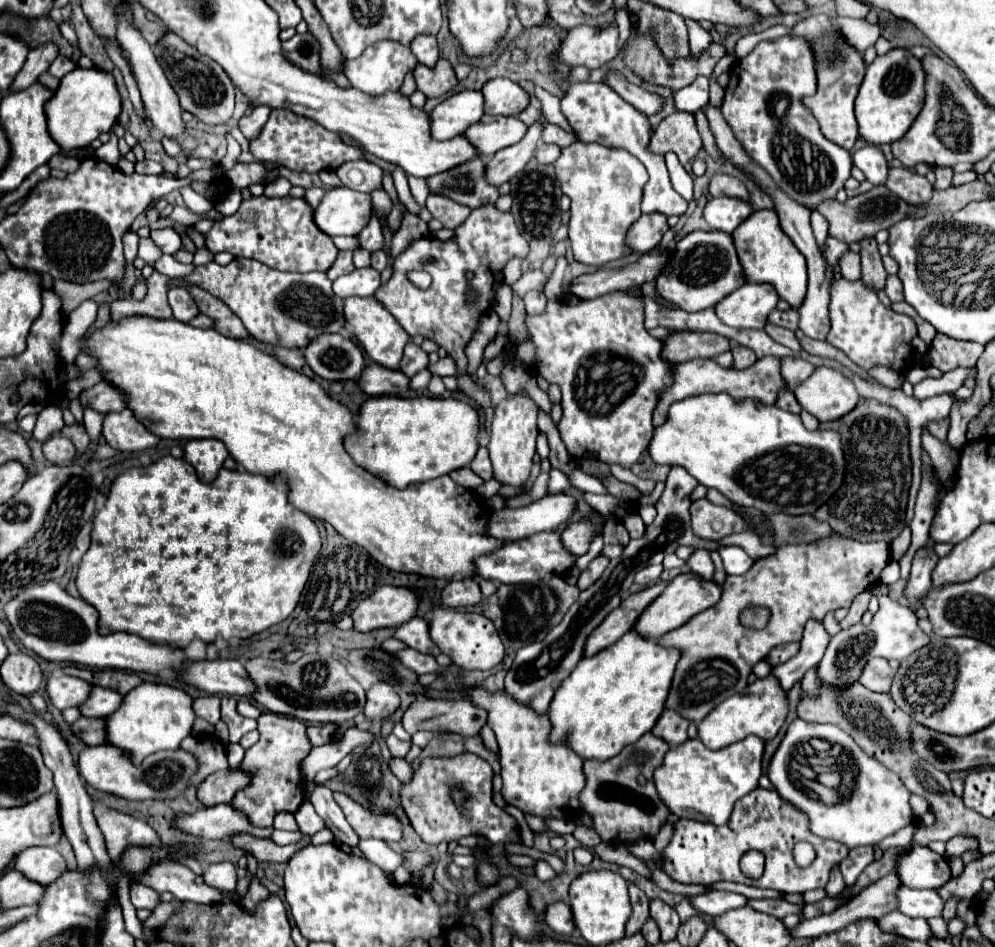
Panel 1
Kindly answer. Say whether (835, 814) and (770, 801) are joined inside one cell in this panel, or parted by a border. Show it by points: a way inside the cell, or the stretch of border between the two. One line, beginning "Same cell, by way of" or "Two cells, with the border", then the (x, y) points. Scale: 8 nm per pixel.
Two cells, with the border (775, 790), (777, 790), (777, 793), (780, 793), (782, 798), (789, 801), (791, 805), (796, 805), (803, 813), (807, 814), (812, 830)

